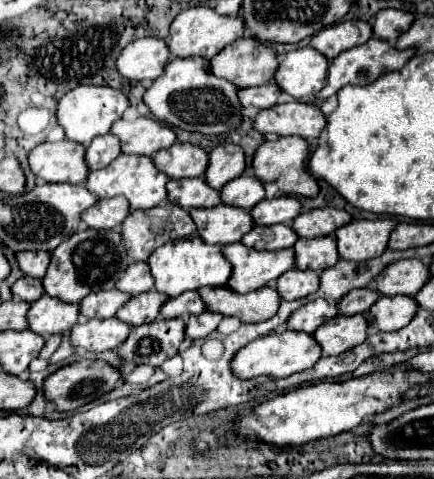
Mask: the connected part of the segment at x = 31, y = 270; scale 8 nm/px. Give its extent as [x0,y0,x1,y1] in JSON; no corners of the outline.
[17,252,51,278]

